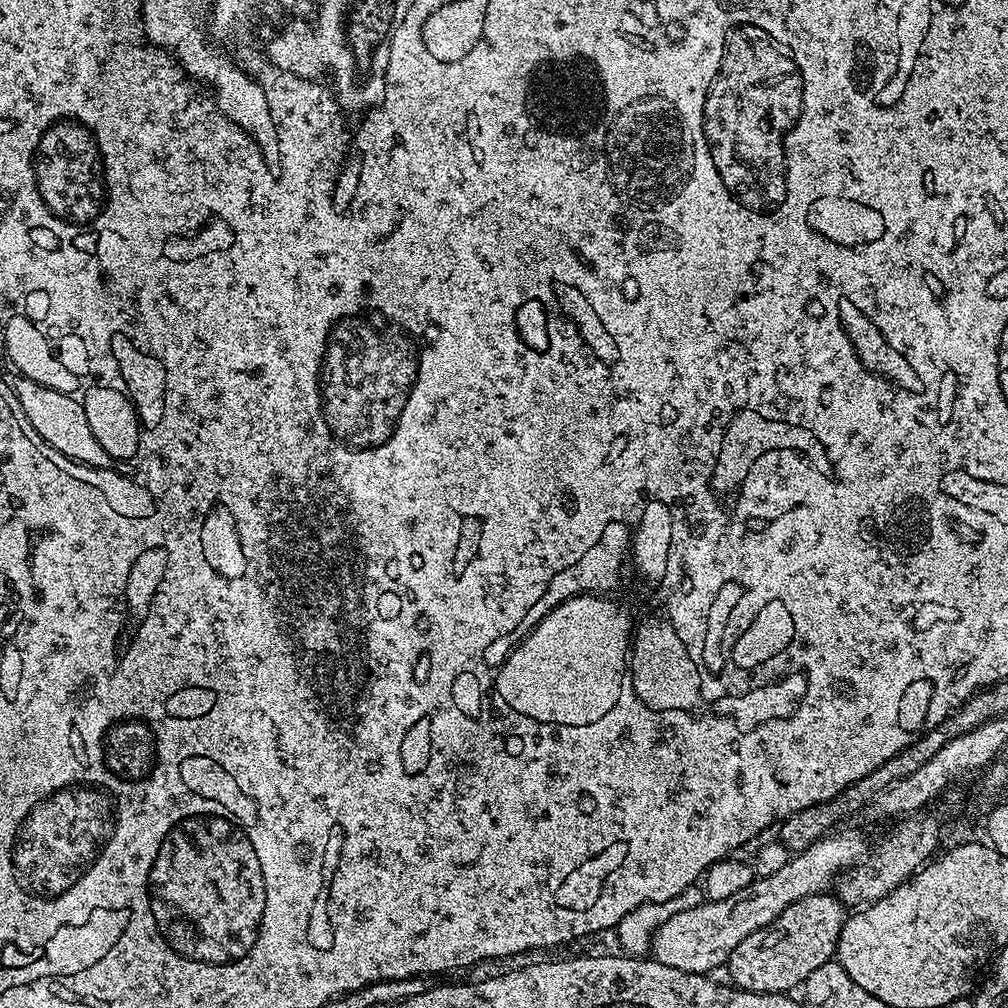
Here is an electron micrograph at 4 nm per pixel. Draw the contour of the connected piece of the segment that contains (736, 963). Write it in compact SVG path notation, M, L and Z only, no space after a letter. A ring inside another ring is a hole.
M835 895L807 896L794 902L770 926L758 929L738 944L726 965L727 979L741 992L788 994L791 988L799 989L818 966L835 957L845 919L845 905Z

